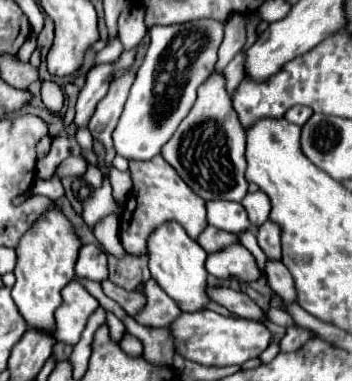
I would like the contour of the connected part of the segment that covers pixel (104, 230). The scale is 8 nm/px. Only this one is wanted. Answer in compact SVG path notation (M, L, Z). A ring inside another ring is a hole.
M113 215L111 219L107 217L107 219L99 225L99 229L95 229L93 233L95 233L97 241L103 245L103 249L105 249L109 255L121 259L121 257L125 255L125 249L123 249L121 241L119 241L119 219L117 219L117 217L119 217L119 215Z

